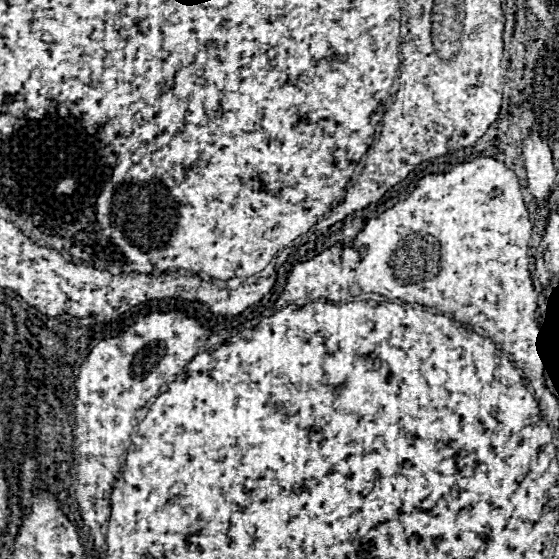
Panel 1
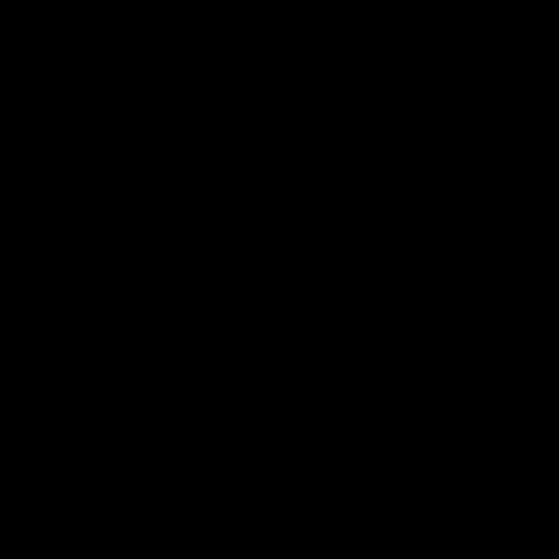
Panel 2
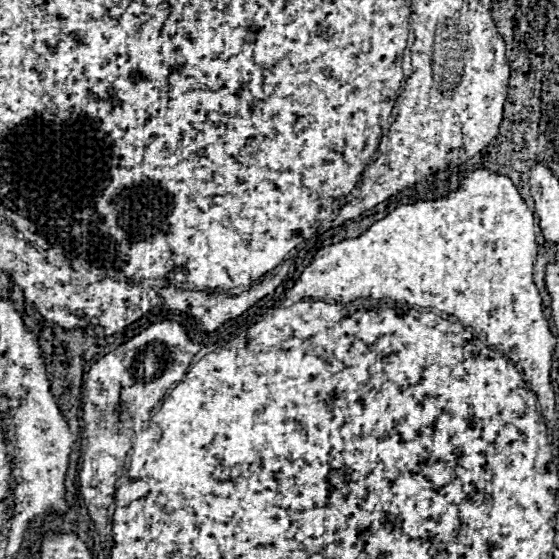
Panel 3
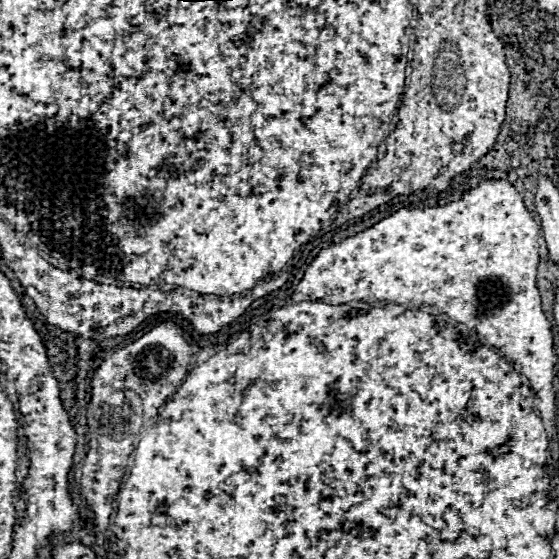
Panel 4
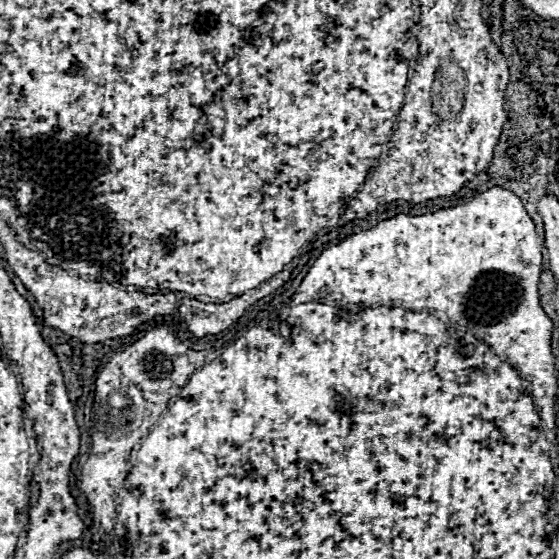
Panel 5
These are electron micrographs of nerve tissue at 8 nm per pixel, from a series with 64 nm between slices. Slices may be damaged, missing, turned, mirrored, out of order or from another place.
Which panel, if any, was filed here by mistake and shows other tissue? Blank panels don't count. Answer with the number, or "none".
none

